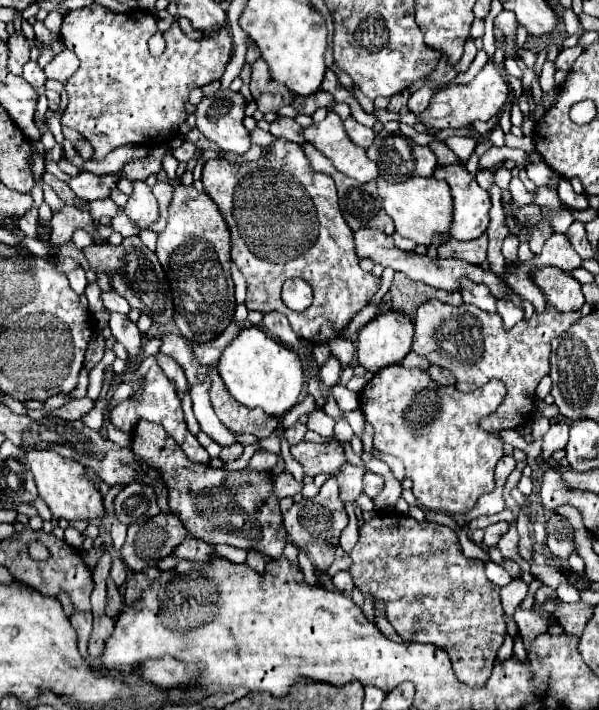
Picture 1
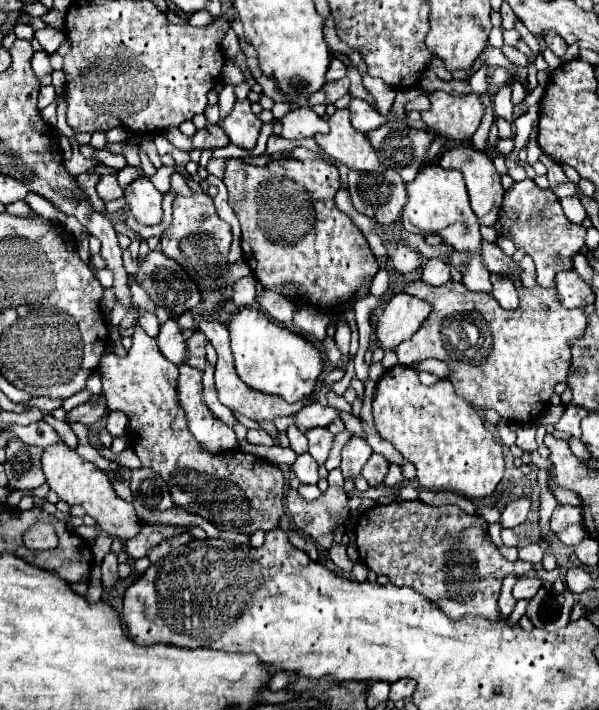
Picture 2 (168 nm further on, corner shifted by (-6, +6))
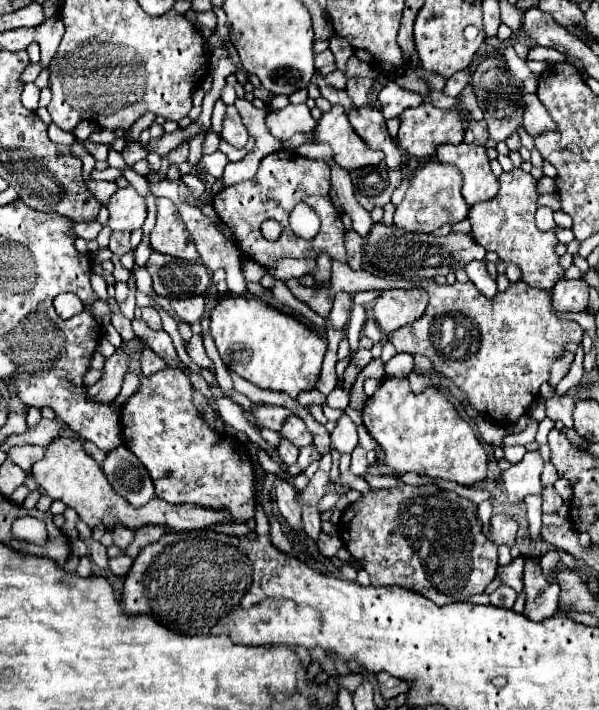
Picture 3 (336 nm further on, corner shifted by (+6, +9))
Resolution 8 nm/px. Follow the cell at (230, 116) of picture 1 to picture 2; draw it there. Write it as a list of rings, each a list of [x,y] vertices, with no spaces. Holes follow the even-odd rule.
[[[236,101],[234,111],[224,123],[224,131],[230,135],[232,143],[242,149],[254,149],[258,133],[260,133],[260,119],[250,111],[250,101]]]

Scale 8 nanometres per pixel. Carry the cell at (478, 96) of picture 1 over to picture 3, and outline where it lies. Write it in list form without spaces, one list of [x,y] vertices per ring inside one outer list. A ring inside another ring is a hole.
[[[422,102],[416,108],[408,108],[400,114],[400,132],[398,132],[398,144],[402,150],[406,150],[414,158],[432,158],[436,154],[436,146],[440,144],[460,144],[464,140],[464,122],[466,116],[462,116],[456,108],[440,110],[434,108],[430,102]]]

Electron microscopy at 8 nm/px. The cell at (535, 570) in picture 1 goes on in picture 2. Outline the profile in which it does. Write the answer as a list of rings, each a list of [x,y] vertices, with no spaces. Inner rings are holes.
[[[396,501],[392,505],[374,505],[364,511],[354,527],[360,561],[378,575],[388,575],[396,587],[412,587],[436,603],[450,619],[464,615],[484,615],[496,619],[502,579],[506,575],[523,576],[533,564],[518,559],[506,561],[492,543],[486,521],[480,515],[468,515],[458,505],[432,507],[414,501]]]

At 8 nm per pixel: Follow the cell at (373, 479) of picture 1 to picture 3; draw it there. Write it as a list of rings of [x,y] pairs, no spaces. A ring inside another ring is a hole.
[[[358,446],[354,452],[352,452],[352,466],[350,466],[350,472],[356,474],[356,476],[364,476],[368,470],[368,462],[366,462],[366,450],[362,446]]]

